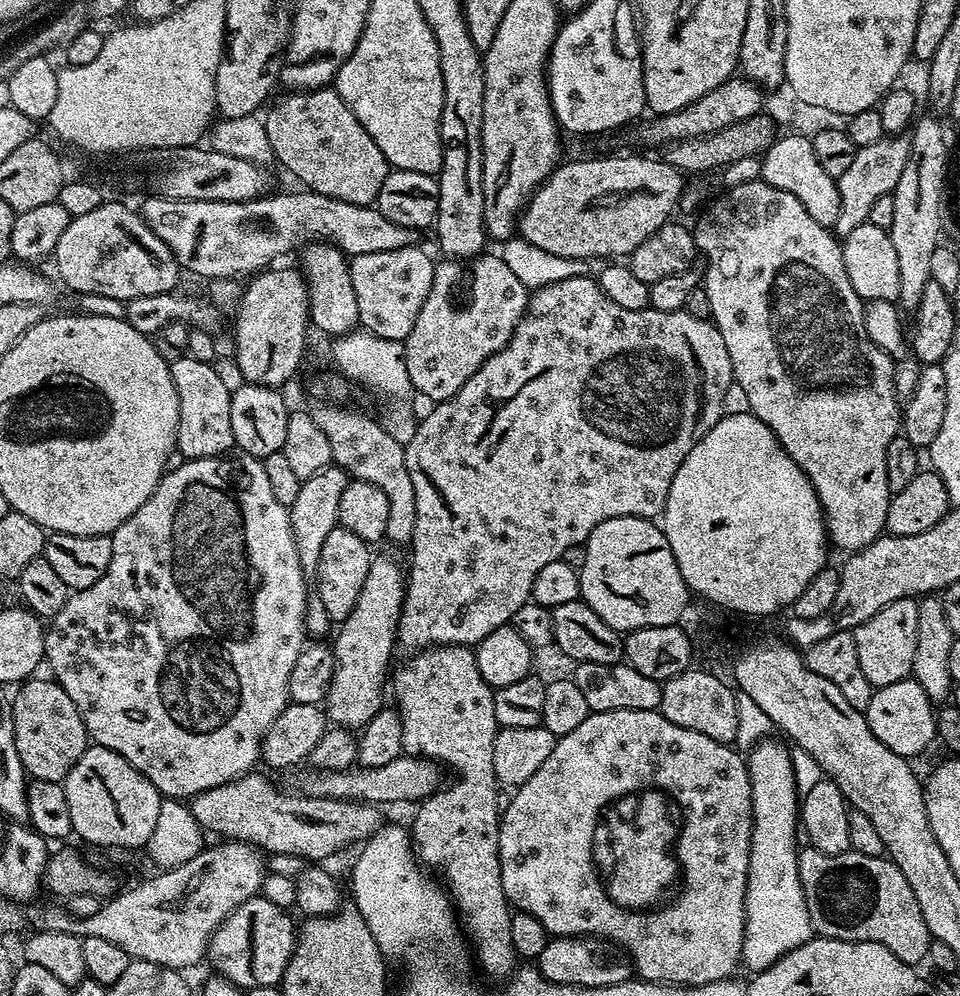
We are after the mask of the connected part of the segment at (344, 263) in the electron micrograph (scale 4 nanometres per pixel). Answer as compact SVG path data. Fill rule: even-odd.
M313 242L303 249L304 264L302 271L305 280L308 281L308 313L310 324L313 329L325 332L330 338L345 336L360 323L358 314L358 298L354 294L354 282L350 282L349 261L343 252L327 242Z

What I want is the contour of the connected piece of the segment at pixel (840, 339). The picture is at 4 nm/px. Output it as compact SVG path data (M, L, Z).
M762 178L742 182L738 186L727 189L723 194L725 196L718 197L712 205L709 203L695 217L697 220L696 224L694 223L699 255L708 263L705 268L702 268L702 286L706 290L706 298L710 298L712 311L710 319L722 334L722 342L726 342L726 350L730 353L732 379L735 384L742 386L742 390L746 390L746 398L750 401L750 412L762 422L766 422L766 426L770 426L770 430L776 435L786 454L790 454L790 458L798 462L806 478L810 478L824 511L824 527L828 530L829 541L835 547L837 544L844 554L851 554L873 544L885 531L886 510L893 494L887 486L886 450L902 428L902 408L896 402L891 377L894 361L882 350L878 350L878 346L870 342L870 334L866 334L864 301L860 299L854 286L850 286L841 241L829 229L818 226L818 222L810 218L806 206L802 206L802 202L794 198L794 194L780 196L778 186L770 186Z

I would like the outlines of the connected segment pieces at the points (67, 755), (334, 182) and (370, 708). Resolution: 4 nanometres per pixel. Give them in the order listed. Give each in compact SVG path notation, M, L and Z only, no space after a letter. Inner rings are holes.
M29 678L15 689L11 697L14 718L14 746L18 746L18 758L22 758L25 773L32 780L45 780L59 784L90 747L88 731L78 714L78 706L70 702L70 694L62 690L55 679Z
M325 86L311 90L292 90L281 100L273 99L270 107L263 113L262 121L266 130L266 137L270 140L273 148L275 163L288 168L292 176L297 176L301 180L303 187L310 192L317 192L323 196L329 196L342 202L351 204L375 205L378 198L378 190L382 190L382 182L386 182L390 165L378 150L378 142L366 134L362 122L342 102L342 98L335 90L335 87Z
M373 555L362 594L354 610L339 625L336 641L330 647L336 665L326 697L326 715L333 725L349 730L363 730L378 713L384 700L384 671L392 660L392 644L398 640L398 625L404 609L406 568L392 556Z

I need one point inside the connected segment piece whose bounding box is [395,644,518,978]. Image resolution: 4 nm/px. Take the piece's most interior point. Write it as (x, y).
(446, 708)

